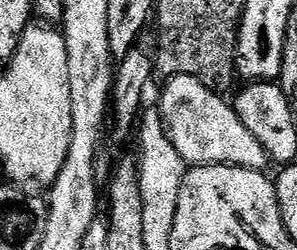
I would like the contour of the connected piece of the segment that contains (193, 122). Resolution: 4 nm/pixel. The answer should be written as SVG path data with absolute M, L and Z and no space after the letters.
M173 75L166 80L163 87L163 96L157 102L159 114L163 116L167 136L177 153L181 155L187 165L230 165L233 167L248 167L251 171L263 171L269 163L268 153L262 143L239 120L234 106L227 103L218 91L211 91L201 81L188 75Z

